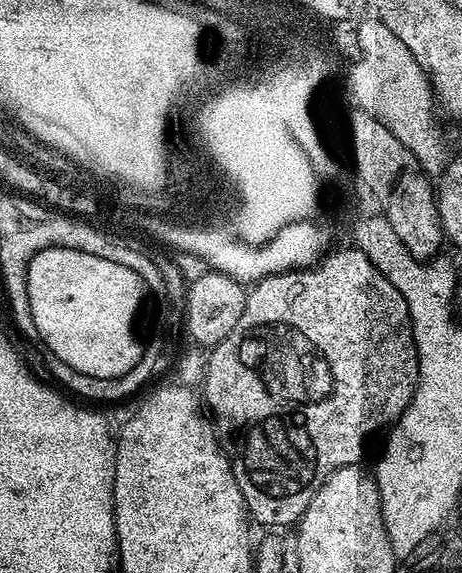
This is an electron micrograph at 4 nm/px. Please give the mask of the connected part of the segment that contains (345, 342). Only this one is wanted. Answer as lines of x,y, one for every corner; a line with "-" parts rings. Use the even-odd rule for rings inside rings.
356,246
341,248
338,252
336,252
336,250
330,251
312,266
298,268
291,272
279,272
272,276
263,277
261,280
254,283
252,287
248,289
245,297
245,305
243,306
243,314
239,314
239,322
235,322
235,327
232,328
231,334
227,334
227,338
223,338
223,342
219,342
208,353
207,359
205,360
205,375
203,377
203,385
205,384
205,396
203,392
203,400
207,405
207,408
207,403
209,403
210,409
208,408
208,411
211,413
211,420
215,425
215,431
221,441
221,447
225,449
233,465
233,473
239,482
239,490
245,499
246,513
248,513
254,521
257,519
261,524
270,524
270,526
273,527
270,529
273,530
281,530
277,528
283,527
284,524
289,524
289,526
296,525
297,521
300,520
301,516
307,510
307,506
311,502
311,498
319,490
319,486
326,478
328,478
328,476
332,474
332,472
339,470
343,466
349,466
351,464
360,465
362,463
361,459
365,456
365,443
368,442
369,435
371,435
376,428
383,427
382,429
384,429
386,426
392,425
394,421
396,421
397,417
405,411
405,407
409,405
409,402
413,397
413,392
417,389
418,379
417,345
413,343
413,325
409,319
407,302
403,298
403,294
399,294
399,290
395,290
395,286
391,286
391,282
387,282
385,275
381,273
380,270
378,270
378,268
373,265
373,263
370,262
359,249
356,248

